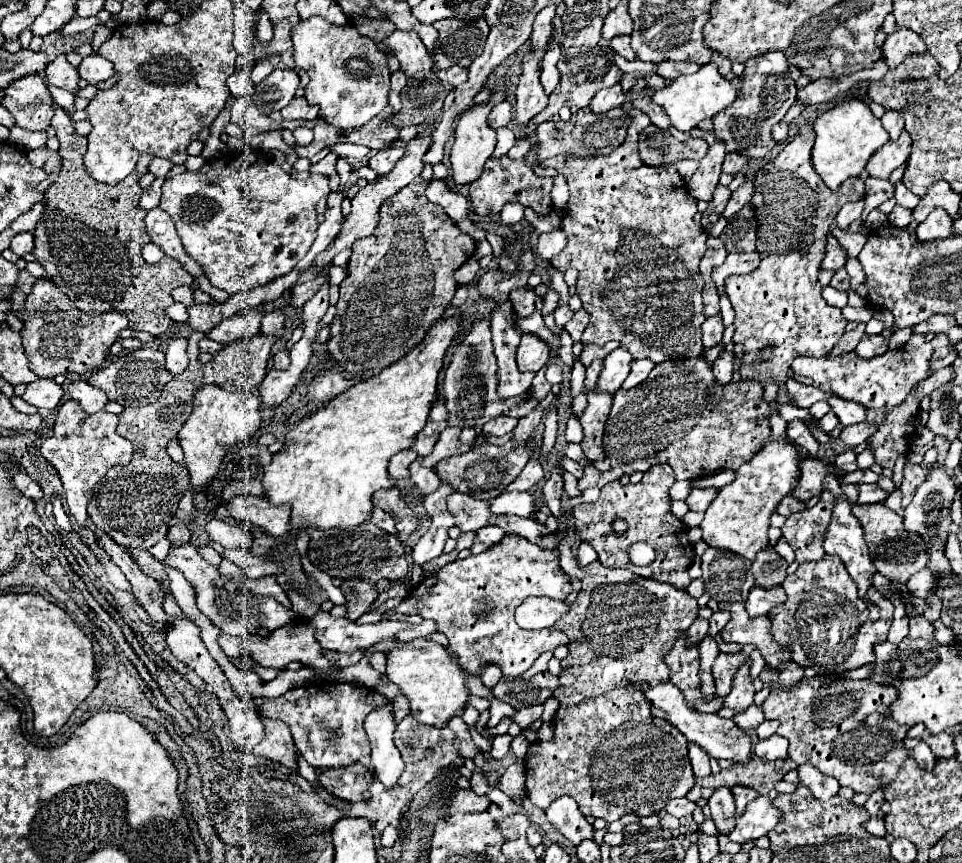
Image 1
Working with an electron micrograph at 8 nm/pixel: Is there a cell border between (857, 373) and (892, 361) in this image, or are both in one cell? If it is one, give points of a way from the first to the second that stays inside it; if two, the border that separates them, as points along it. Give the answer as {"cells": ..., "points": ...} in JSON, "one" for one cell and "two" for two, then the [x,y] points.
{"cells":"one","points":[[876,364]]}

